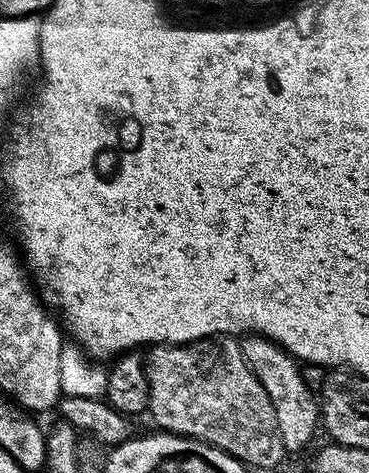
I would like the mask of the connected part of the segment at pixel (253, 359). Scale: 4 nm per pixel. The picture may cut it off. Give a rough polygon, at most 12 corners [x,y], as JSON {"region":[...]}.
{"region":[[262,335],[241,336],[244,361],[272,397],[287,452],[320,425],[299,360]]}

